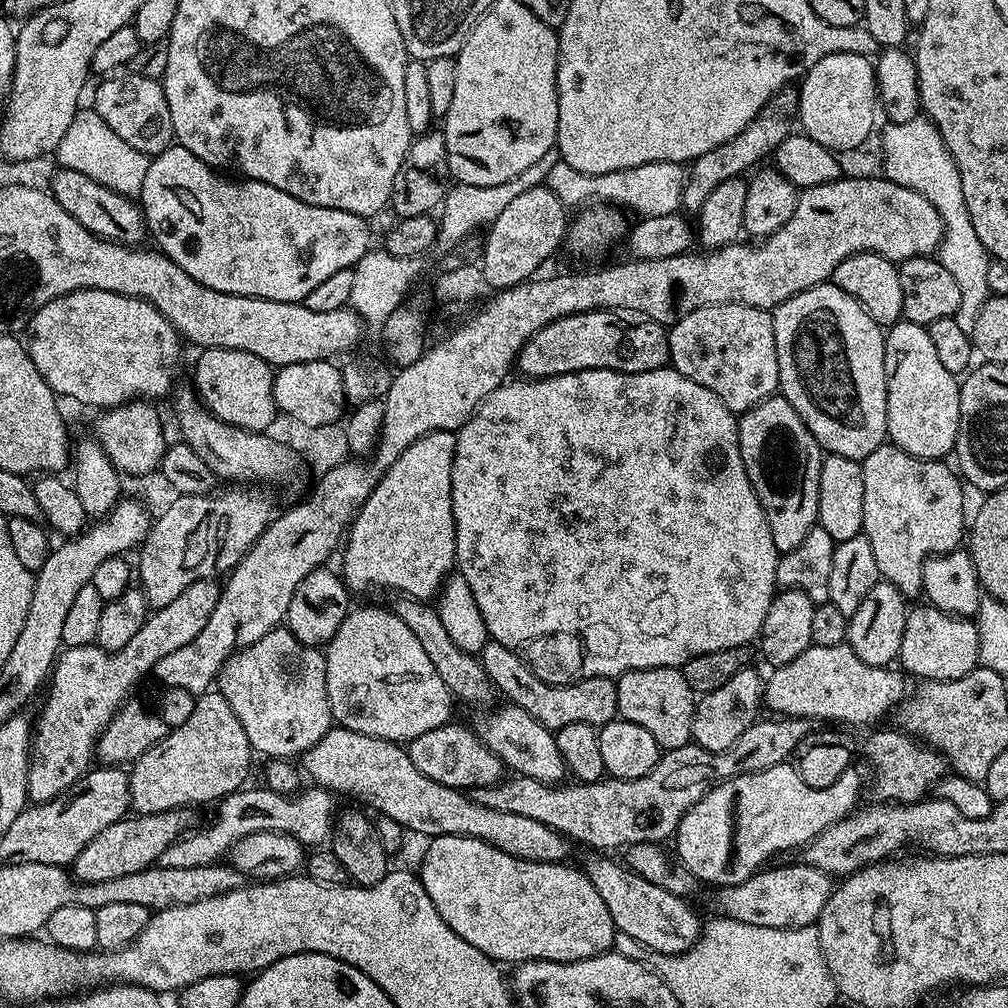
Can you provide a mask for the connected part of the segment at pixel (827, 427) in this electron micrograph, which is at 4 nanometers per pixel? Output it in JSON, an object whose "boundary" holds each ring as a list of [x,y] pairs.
{"boundary":[[[831,282],[819,284],[810,290],[802,290],[794,294],[786,302],[779,304],[772,312],[774,322],[774,342],[778,350],[778,378],[780,379],[779,391],[798,410],[802,422],[814,434],[816,441],[820,443],[825,453],[850,458],[851,460],[863,461],[871,452],[878,450],[878,446],[885,443],[888,435],[888,411],[886,410],[886,374],[884,373],[884,337],[885,329],[870,318],[870,314],[850,294],[843,292],[838,285]]]}

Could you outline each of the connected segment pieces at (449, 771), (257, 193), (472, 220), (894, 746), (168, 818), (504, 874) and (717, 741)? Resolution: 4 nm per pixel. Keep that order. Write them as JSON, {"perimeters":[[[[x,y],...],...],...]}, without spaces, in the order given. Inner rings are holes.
{"perimeters":[[[[449,722],[437,729],[418,734],[418,738],[407,741],[408,757],[426,778],[434,778],[434,782],[442,782],[442,786],[450,786],[461,790],[494,786],[505,779],[504,763],[480,740],[471,727]]],[[[173,143],[160,153],[158,162],[150,164],[138,197],[147,231],[151,239],[152,236],[156,239],[155,247],[182,266],[190,278],[202,282],[202,286],[210,286],[210,290],[299,304],[325,278],[338,274],[338,270],[355,268],[373,247],[365,217],[307,204],[266,182],[247,178],[223,180],[220,176],[223,175],[211,164],[190,154],[181,144]]],[[[551,148],[534,162],[533,166],[516,175],[508,182],[499,183],[498,186],[478,187],[469,184],[455,183],[451,185],[444,195],[444,203],[440,207],[438,218],[437,235],[433,244],[433,249],[437,255],[449,254],[457,251],[462,245],[462,240],[466,239],[468,234],[478,226],[491,225],[506,207],[510,206],[514,199],[521,194],[526,194],[528,190],[536,189],[547,183],[550,171],[560,161],[560,152],[556,148]]],[[[899,730],[876,732],[864,744],[864,756],[876,777],[872,792],[877,801],[897,804],[916,804],[935,789],[936,784],[949,771],[943,754],[915,736]]],[[[191,807],[171,808],[168,812],[155,812],[149,816],[136,814],[132,816],[133,820],[125,818],[114,822],[92,839],[75,859],[73,877],[81,883],[93,884],[123,878],[126,874],[153,867],[161,854],[193,827],[192,812]]],[[[437,836],[427,844],[418,875],[426,894],[430,894],[430,902],[434,902],[446,926],[458,938],[466,938],[470,946],[478,946],[492,960],[508,966],[523,964],[525,960],[570,962],[601,956],[612,948],[617,931],[610,910],[606,910],[606,902],[602,902],[598,890],[594,890],[583,871],[576,869],[575,872],[564,862],[543,864],[519,860],[502,854],[502,850],[494,850],[486,842],[465,836]]],[[[749,666],[738,670],[738,674],[734,674],[726,686],[718,686],[718,690],[703,693],[697,699],[692,723],[692,740],[695,744],[711,752],[726,750],[726,746],[734,746],[734,742],[738,742],[742,735],[742,730],[749,728],[761,715],[766,680],[754,669],[755,667]]]]}

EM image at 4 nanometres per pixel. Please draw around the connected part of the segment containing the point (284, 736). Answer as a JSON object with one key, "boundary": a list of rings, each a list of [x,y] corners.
{"boundary":[[[284,626],[231,656],[220,671],[218,690],[238,714],[253,753],[261,752],[265,758],[303,757],[334,727],[327,701],[325,653],[298,642]]]}

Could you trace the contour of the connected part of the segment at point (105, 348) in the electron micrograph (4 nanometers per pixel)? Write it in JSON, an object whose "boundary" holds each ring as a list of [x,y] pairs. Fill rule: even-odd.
{"boundary":[[[83,288],[65,296],[56,296],[32,315],[26,329],[27,336],[30,358],[38,374],[42,374],[57,397],[69,396],[95,410],[116,408],[130,400],[159,401],[159,396],[173,391],[172,383],[180,368],[182,337],[175,326],[149,300],[123,296],[110,290]]]}

